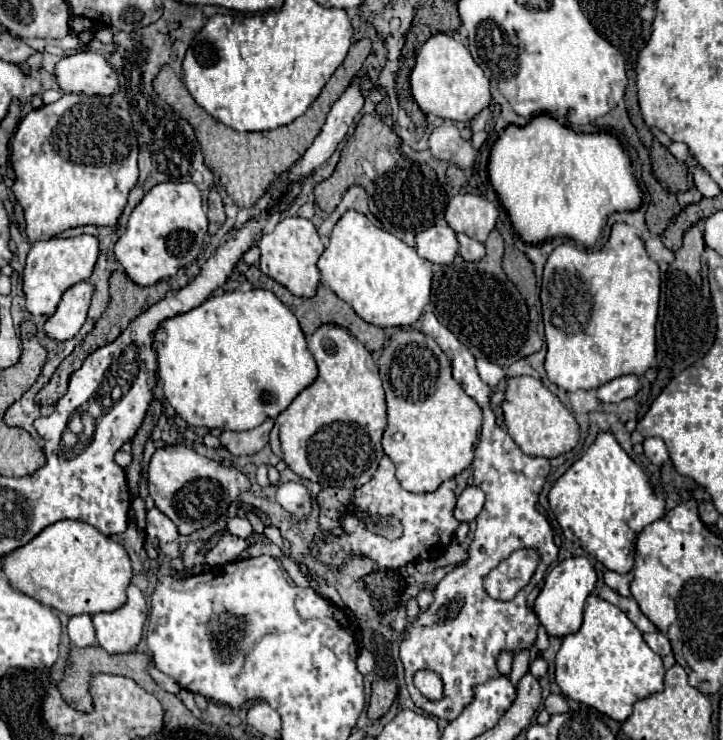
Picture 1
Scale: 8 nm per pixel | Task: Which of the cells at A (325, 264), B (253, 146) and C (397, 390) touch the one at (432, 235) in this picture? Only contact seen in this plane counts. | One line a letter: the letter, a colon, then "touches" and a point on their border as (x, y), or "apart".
A: touches (424, 257)
B: apart
C: apart

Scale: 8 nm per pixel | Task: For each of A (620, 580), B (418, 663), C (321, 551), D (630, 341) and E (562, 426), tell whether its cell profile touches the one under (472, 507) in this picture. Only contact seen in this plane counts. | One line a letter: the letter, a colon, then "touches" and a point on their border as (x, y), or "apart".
A: apart
B: touches (484, 499)
C: touches (453, 510)
D: apart
E: apart

